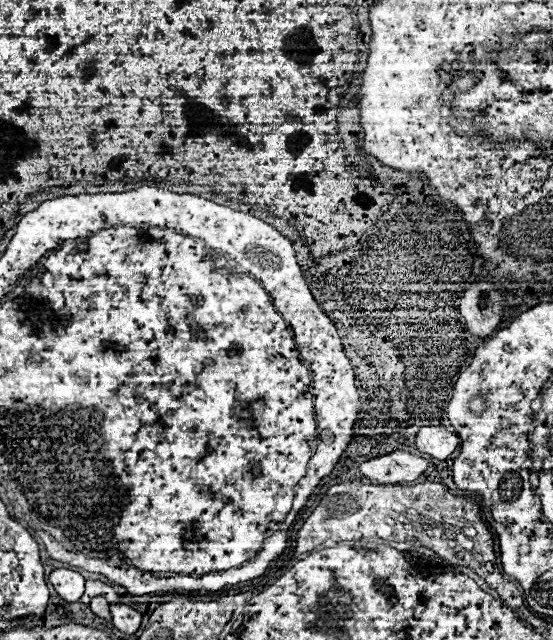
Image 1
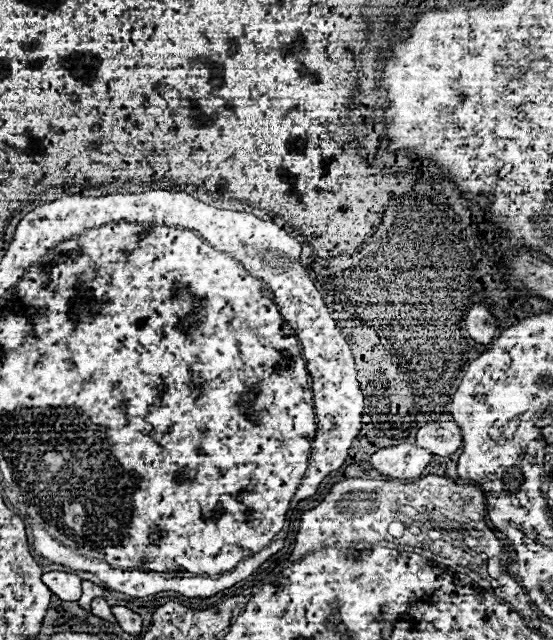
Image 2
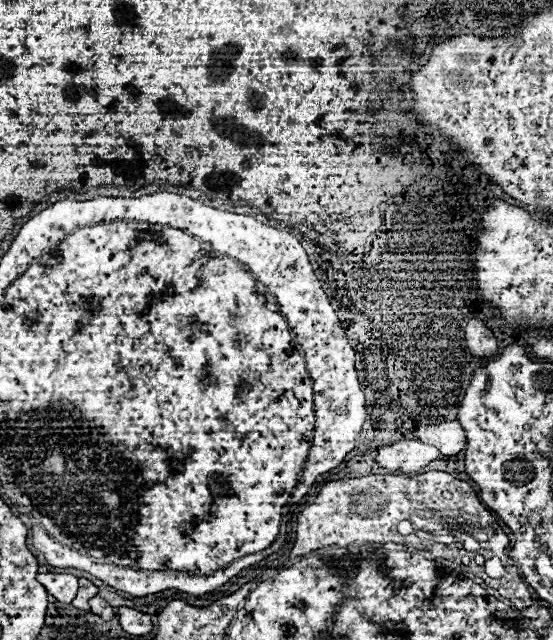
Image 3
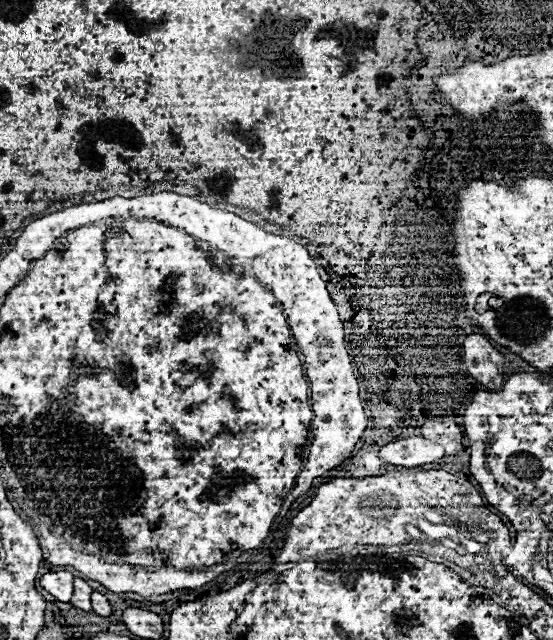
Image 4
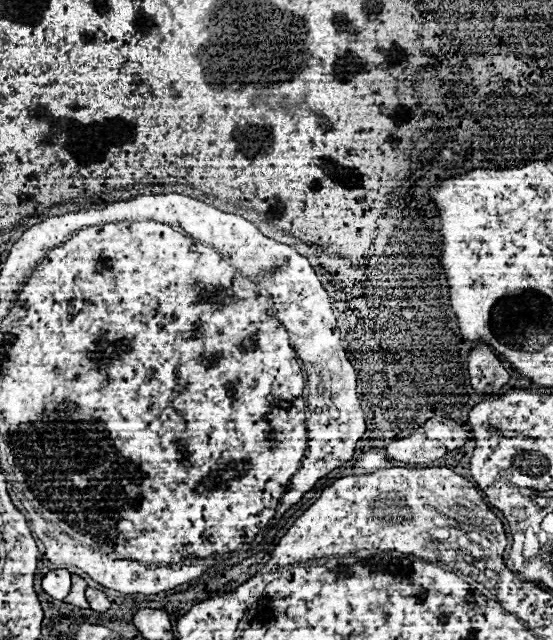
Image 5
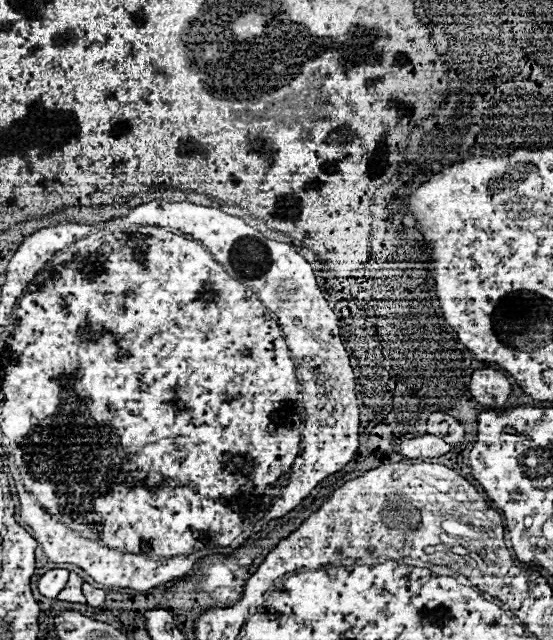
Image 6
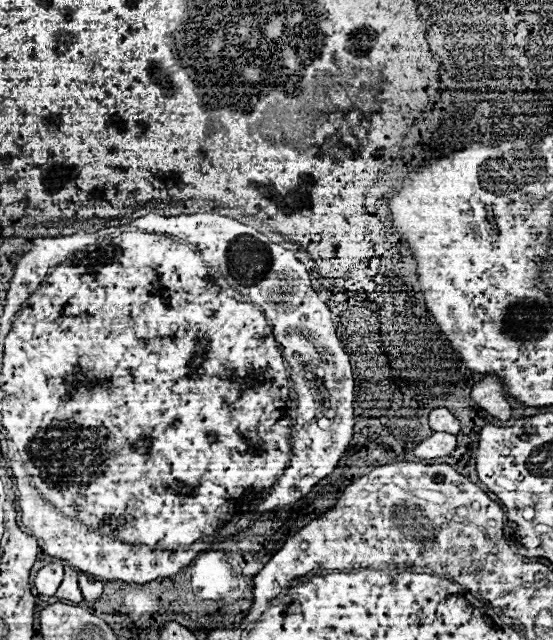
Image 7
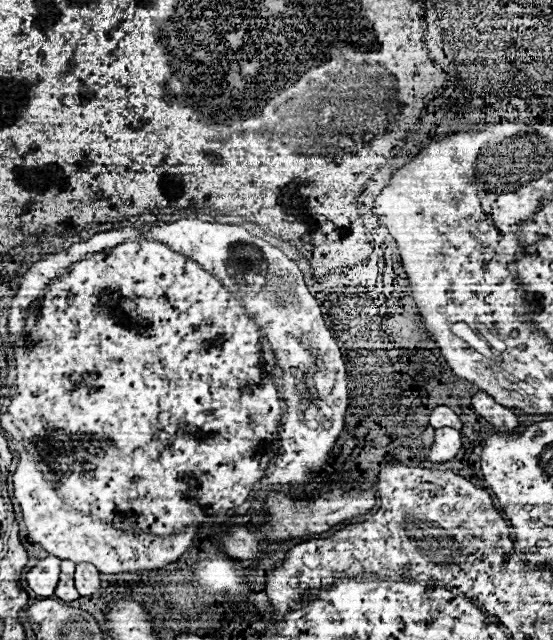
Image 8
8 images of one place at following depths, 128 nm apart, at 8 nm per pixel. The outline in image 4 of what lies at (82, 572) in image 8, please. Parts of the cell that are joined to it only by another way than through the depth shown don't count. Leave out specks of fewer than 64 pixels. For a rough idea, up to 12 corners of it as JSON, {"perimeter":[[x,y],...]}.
{"perimeter":[[92,592],[92,612],[110,616],[112,606],[104,594]]}

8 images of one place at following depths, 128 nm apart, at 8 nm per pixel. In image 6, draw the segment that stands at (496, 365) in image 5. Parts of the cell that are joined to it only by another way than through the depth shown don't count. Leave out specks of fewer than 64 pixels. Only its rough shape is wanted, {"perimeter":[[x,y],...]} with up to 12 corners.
{"perimeter":[[480,368],[470,394],[488,408],[504,408],[510,382],[502,370]]}

